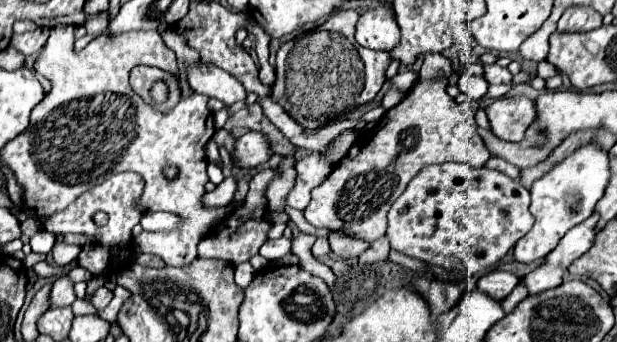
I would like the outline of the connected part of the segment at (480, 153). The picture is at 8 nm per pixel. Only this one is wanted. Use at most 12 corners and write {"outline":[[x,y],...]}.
{"outline":[[418,80],[312,190],[312,226],[374,242],[424,166],[490,152]]}

